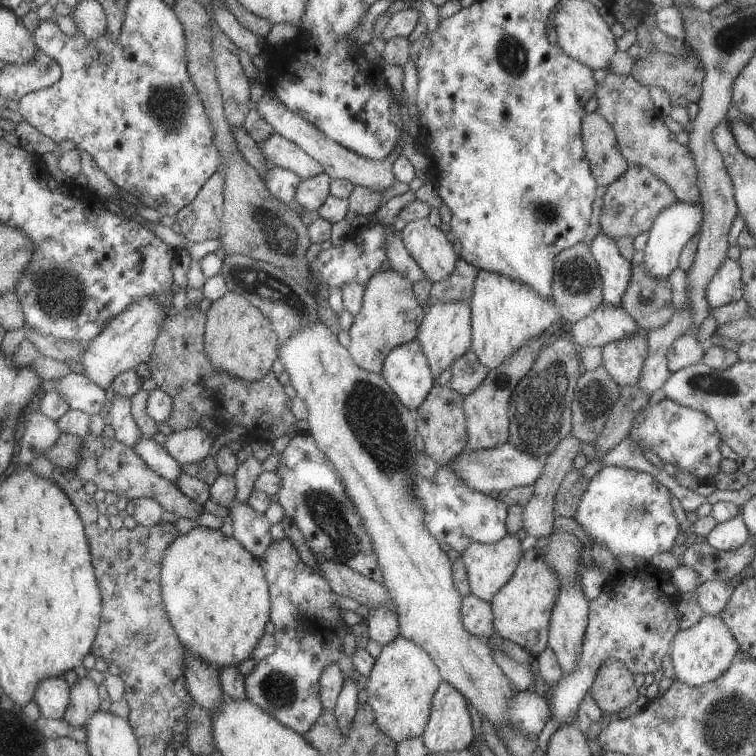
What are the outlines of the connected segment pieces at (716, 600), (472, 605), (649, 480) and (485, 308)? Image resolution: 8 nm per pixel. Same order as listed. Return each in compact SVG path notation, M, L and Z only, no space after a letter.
M703 581L695 590L697 604L705 615L718 615L737 584L729 581Z
M467 595L462 598L461 622L472 635L489 639L494 634L493 613L491 605L475 595Z
M603 465L589 480L572 518L582 526L589 538L605 545L615 558L619 555L631 555L636 560L647 561L653 554L669 551L675 542L675 536L681 532L671 510L669 498L669 490L648 473Z
M478 269L477 271L476 277L474 278L474 289L469 301L471 303L470 325L472 328L470 349L477 355L478 361L483 364L483 366L486 366L488 370L497 368L497 366L499 366L499 364L501 364L518 346L521 346L526 340L529 340L530 338L539 337L543 330L545 330L548 326L551 326L553 322L557 322L557 320L559 320L559 318L561 317L559 314L558 306L554 303L552 297L543 298L533 289L530 289L529 286L523 284L522 282L519 282L518 280L483 269Z

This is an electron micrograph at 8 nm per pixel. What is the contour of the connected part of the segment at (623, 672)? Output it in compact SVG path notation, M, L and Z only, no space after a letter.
M607 659L597 670L589 692L605 715L618 713L637 698L634 675L617 659Z

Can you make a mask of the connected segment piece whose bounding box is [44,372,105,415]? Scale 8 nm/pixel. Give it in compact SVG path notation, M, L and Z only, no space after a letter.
M69 373L55 380L47 380L44 387L55 389L71 409L97 415L105 404L105 390L89 377L80 373Z

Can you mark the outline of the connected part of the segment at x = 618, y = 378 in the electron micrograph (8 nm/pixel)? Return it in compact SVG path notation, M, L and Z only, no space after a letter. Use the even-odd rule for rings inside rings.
M639 328L630 337L608 342L601 347L602 367L620 387L636 384L648 353L647 333Z

